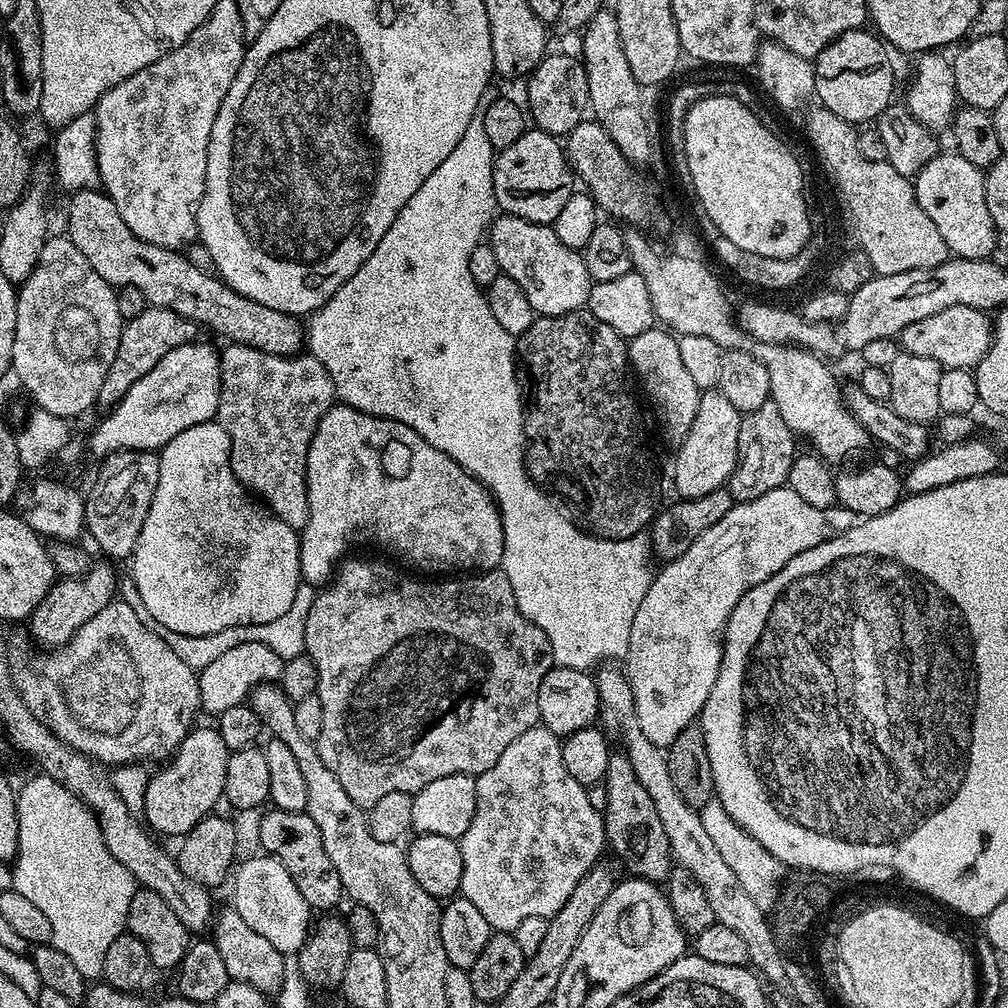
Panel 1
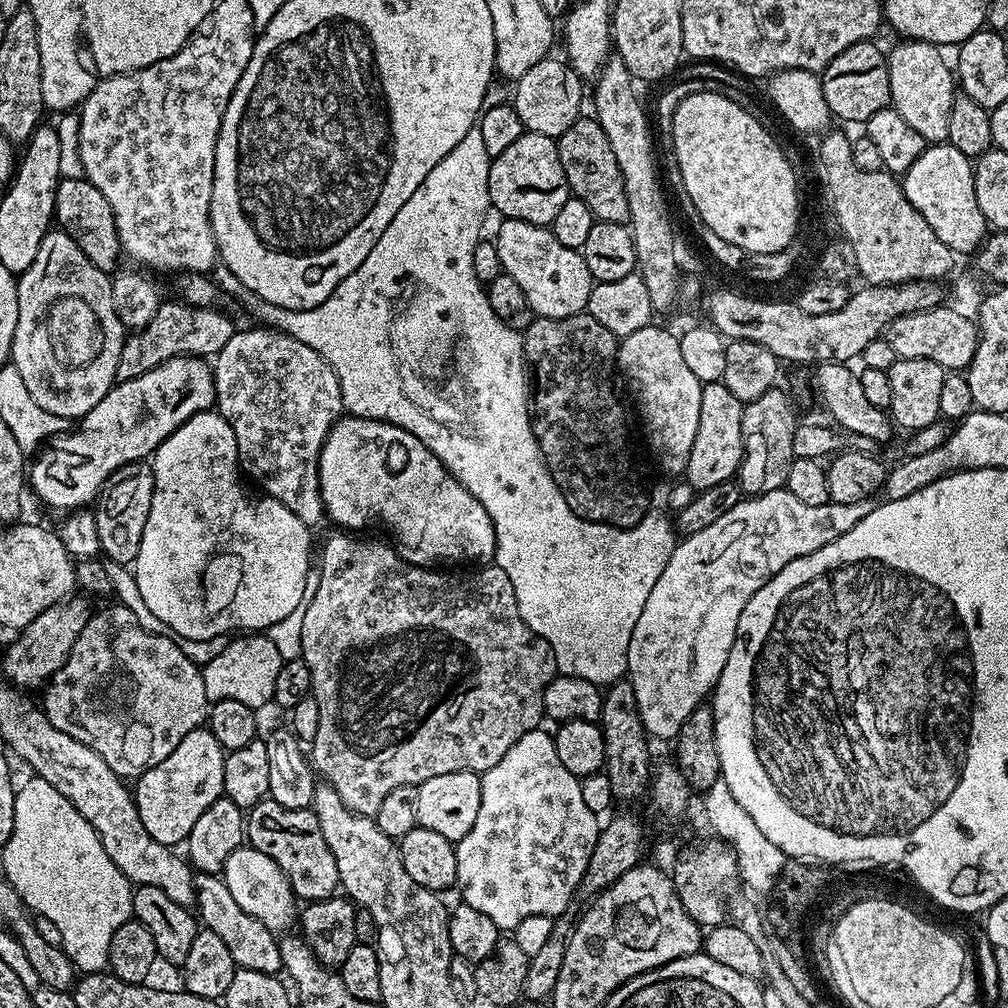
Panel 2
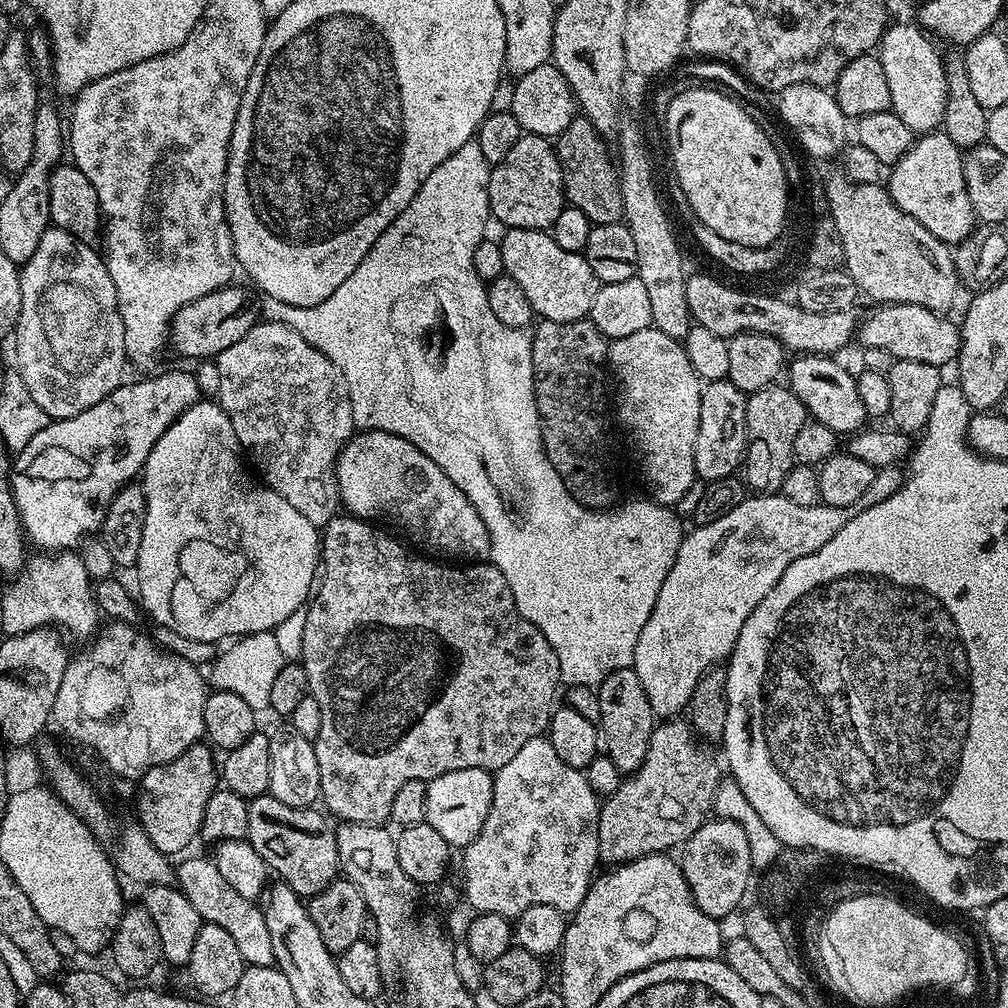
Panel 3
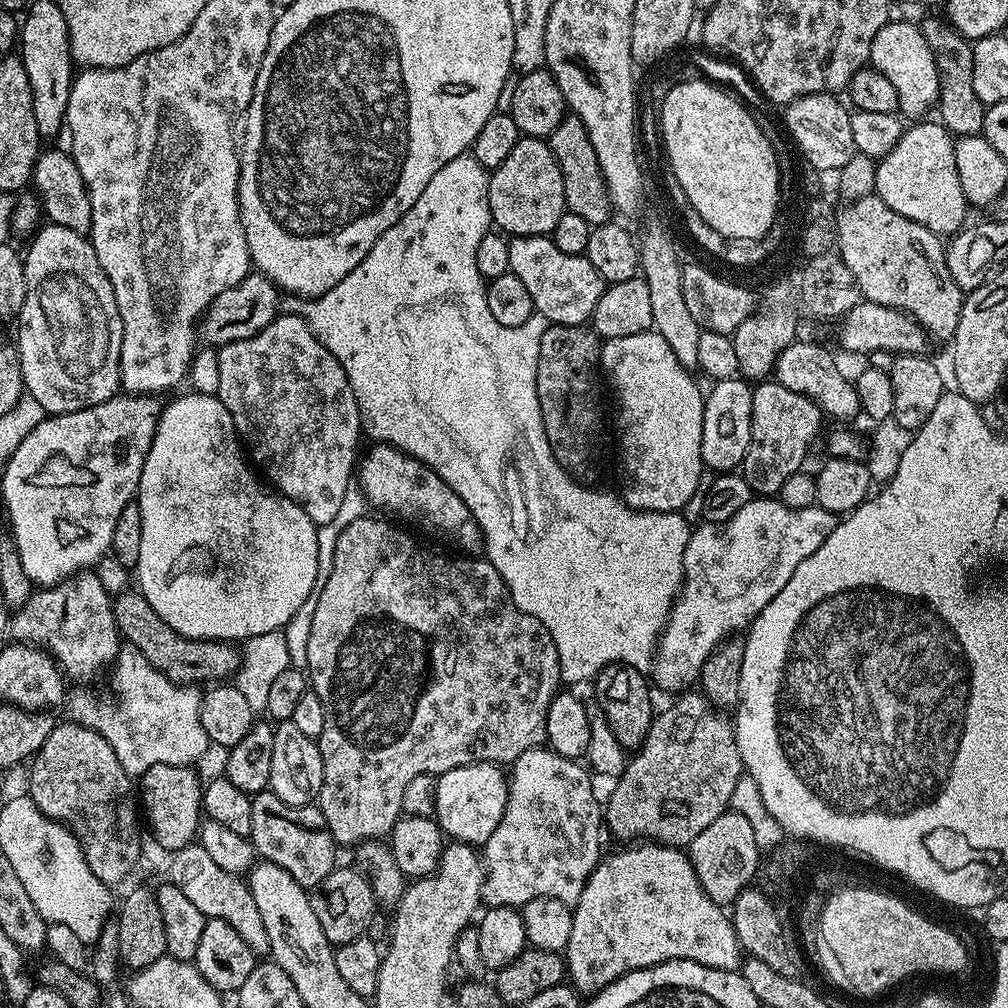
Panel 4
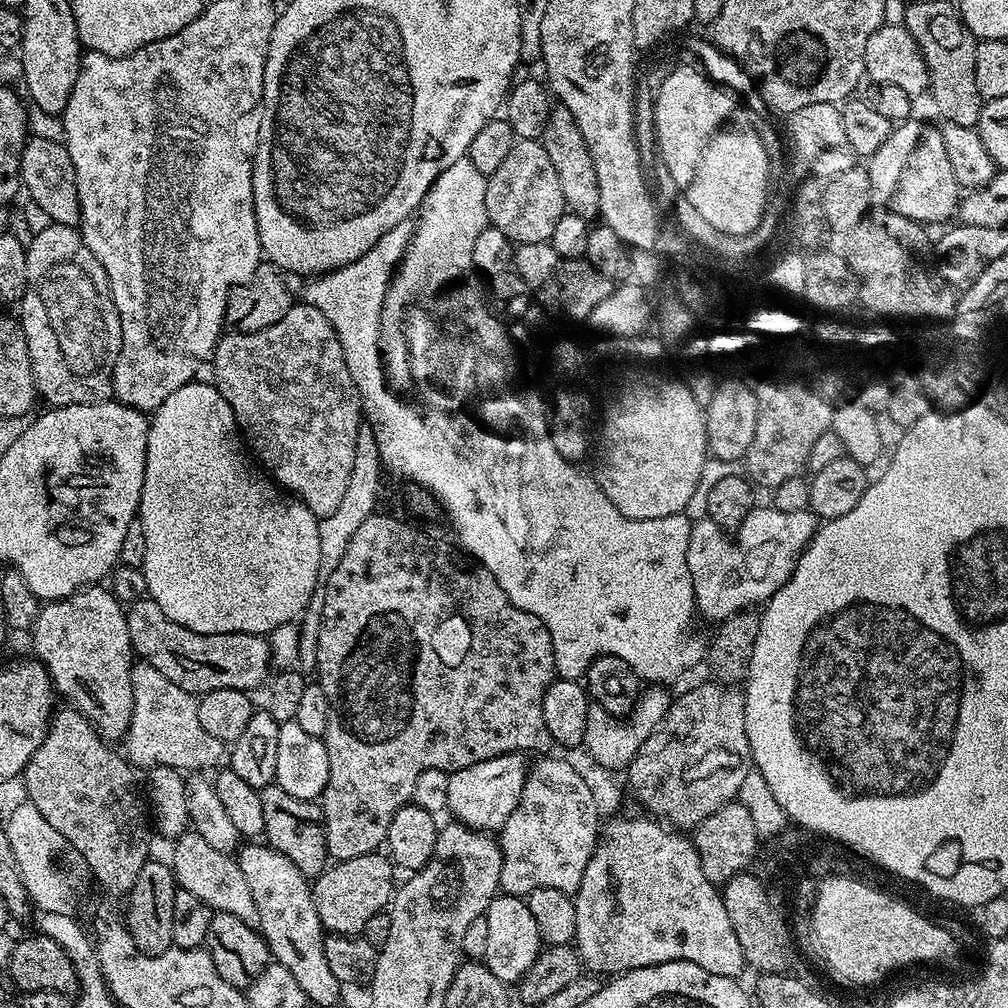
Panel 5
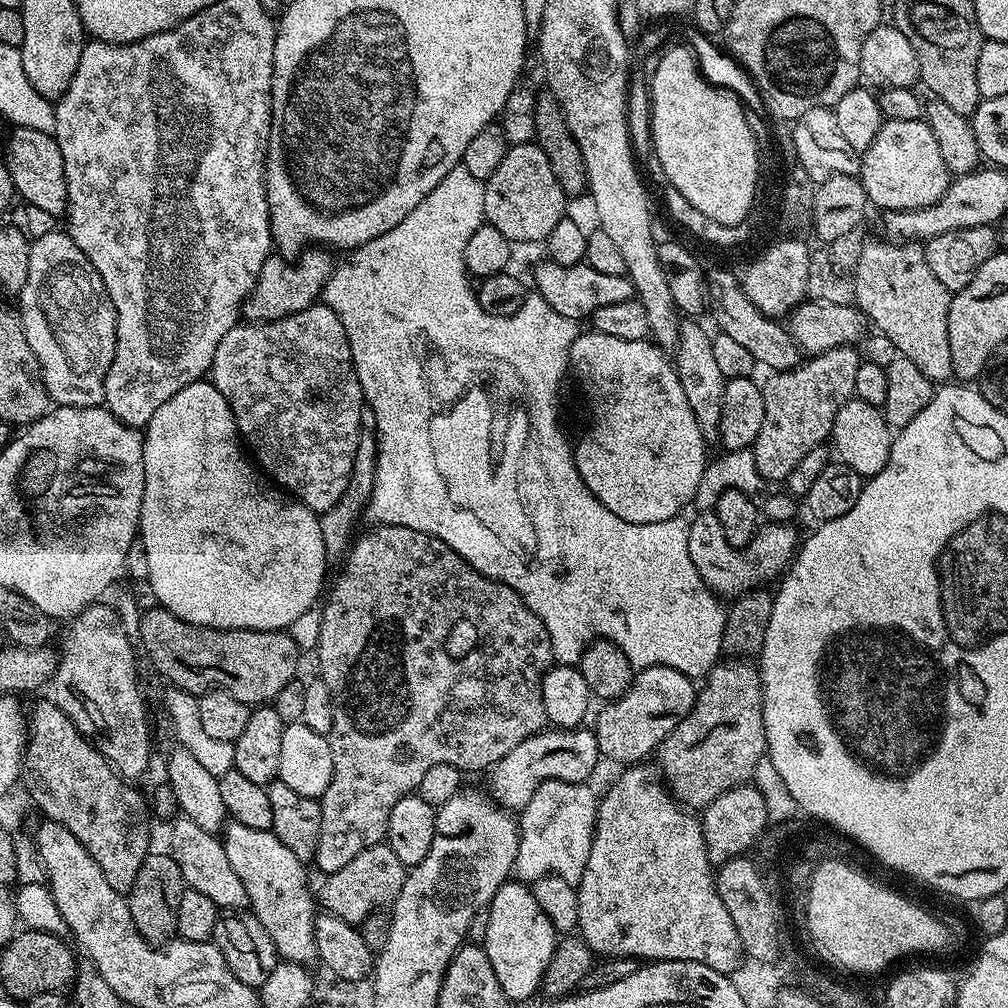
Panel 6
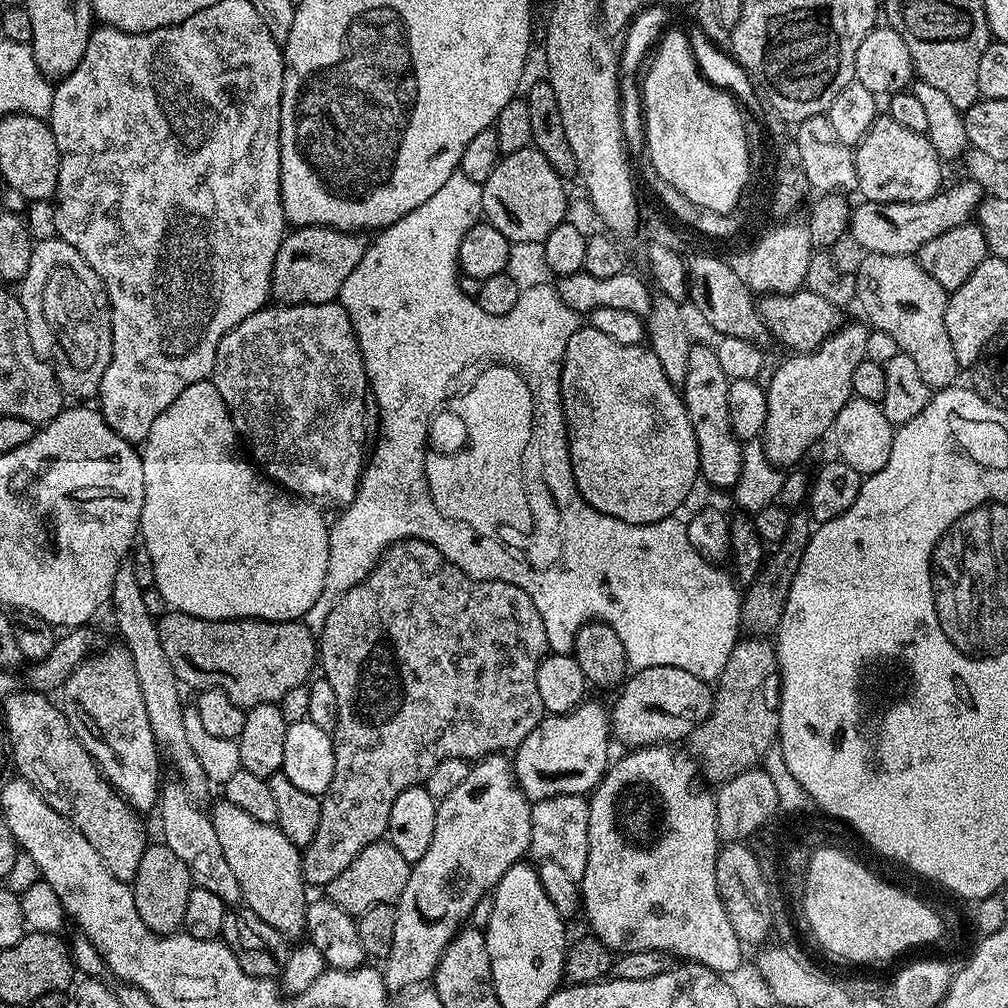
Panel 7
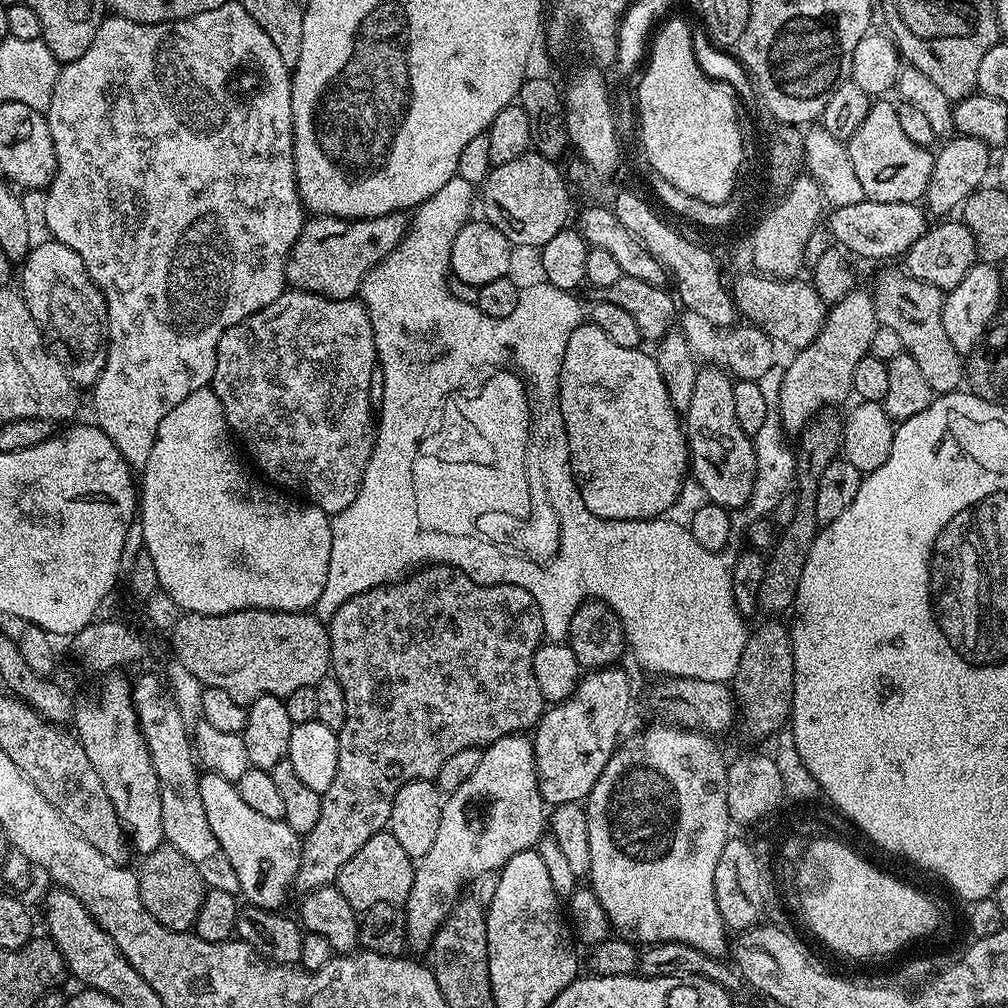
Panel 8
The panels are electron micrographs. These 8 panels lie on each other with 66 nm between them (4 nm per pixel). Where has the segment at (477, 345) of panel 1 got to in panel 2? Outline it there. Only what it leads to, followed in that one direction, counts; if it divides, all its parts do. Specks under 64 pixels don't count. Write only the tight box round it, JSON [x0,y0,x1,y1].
[243,126,678,686]

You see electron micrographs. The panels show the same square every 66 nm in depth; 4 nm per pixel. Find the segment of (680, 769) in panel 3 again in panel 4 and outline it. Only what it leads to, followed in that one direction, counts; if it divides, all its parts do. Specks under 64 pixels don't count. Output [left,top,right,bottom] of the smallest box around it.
[603,691,744,849]

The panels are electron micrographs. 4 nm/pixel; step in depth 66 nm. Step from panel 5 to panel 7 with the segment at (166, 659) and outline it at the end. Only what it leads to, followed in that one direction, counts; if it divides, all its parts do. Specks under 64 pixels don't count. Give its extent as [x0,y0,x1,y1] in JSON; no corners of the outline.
[156,610,318,710]

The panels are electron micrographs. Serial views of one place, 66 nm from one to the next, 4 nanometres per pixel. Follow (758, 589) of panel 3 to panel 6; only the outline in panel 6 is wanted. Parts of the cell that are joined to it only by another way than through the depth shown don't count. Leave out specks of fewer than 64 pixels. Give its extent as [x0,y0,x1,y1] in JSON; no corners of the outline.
[688,510,798,598]

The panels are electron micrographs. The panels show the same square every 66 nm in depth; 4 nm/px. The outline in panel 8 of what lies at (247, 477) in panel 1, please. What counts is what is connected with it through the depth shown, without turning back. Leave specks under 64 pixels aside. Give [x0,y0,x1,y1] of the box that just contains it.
[210,290,377,514]

